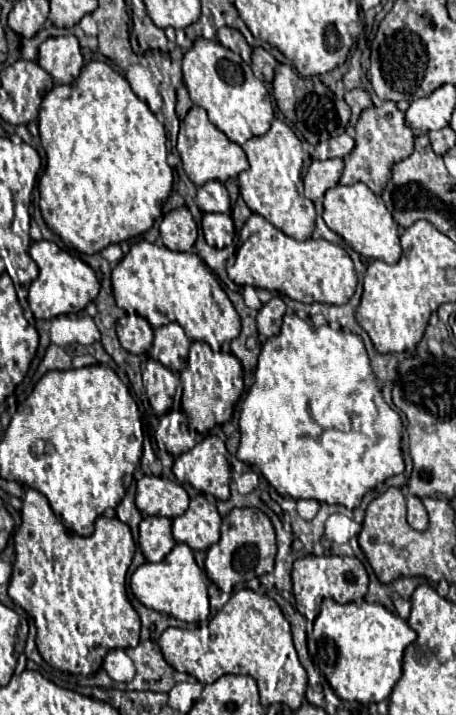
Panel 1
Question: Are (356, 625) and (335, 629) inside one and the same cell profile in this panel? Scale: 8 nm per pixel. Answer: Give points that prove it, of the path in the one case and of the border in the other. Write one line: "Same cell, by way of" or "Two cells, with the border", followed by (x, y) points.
Same cell, by way of (345, 629)

